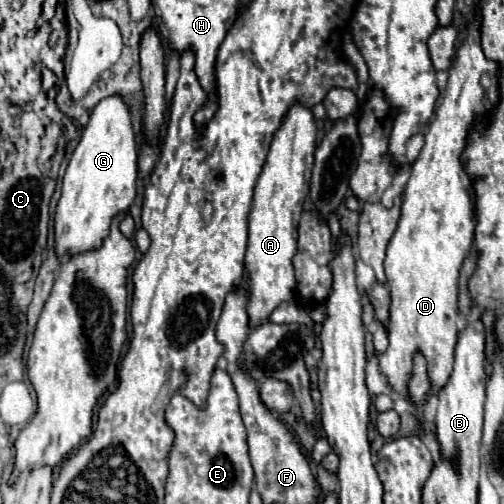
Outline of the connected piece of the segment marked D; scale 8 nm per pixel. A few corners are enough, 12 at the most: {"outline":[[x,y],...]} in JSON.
{"outline":[[468,24],[412,164],[386,250],[390,346],[404,400],[412,358],[430,394],[452,374],[458,270],[474,238],[460,164],[498,102]]}

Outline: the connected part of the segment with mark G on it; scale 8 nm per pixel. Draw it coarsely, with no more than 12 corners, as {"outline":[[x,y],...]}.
{"outline":[[120,94],[90,112],[54,216],[58,256],[100,246],[134,202]]}

